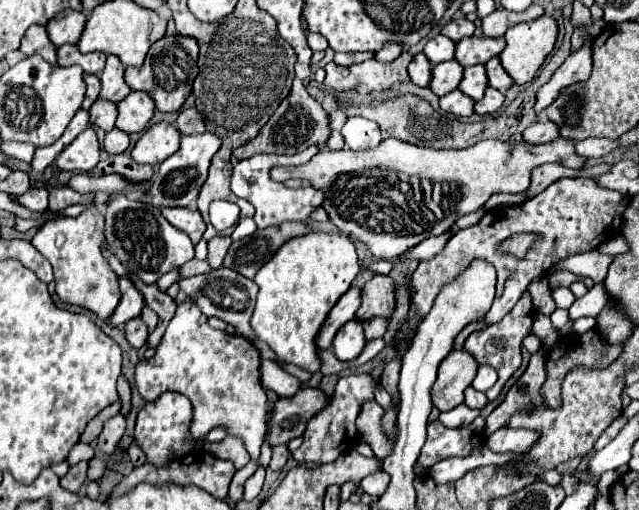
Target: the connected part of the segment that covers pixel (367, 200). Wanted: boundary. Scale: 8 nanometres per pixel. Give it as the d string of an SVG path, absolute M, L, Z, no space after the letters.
M563 137L555 139L553 143L537 145L537 147L529 147L523 141L511 147L509 143L487 139L473 147L459 149L459 151L437 151L437 149L427 149L427 147L413 147L399 139L385 139L381 145L369 151L323 149L309 163L301 167L273 167L269 175L273 181L279 181L279 183L287 179L307 179L315 189L321 189L325 193L323 209L327 211L329 221L339 231L349 233L353 239L359 239L361 243L365 243L367 249L371 249L371 255L375 259L391 261L403 255L407 249L421 243L423 239L449 231L455 219L481 209L489 201L491 195L525 191L529 187L531 171L539 165L560 163L571 169L581 169L583 161L585 159L575 153L575 143Z

